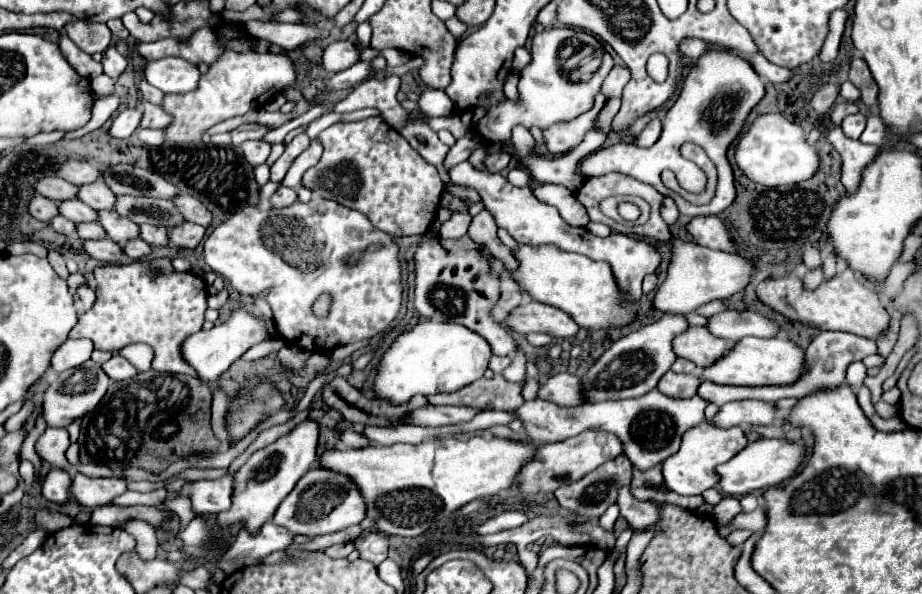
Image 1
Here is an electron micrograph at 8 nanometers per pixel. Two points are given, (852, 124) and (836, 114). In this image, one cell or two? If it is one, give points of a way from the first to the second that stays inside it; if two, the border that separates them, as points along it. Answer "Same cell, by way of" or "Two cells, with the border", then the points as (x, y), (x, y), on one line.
Two cells, with the border (841, 126), (841, 121), (847, 115), (852, 115), (861, 111)

